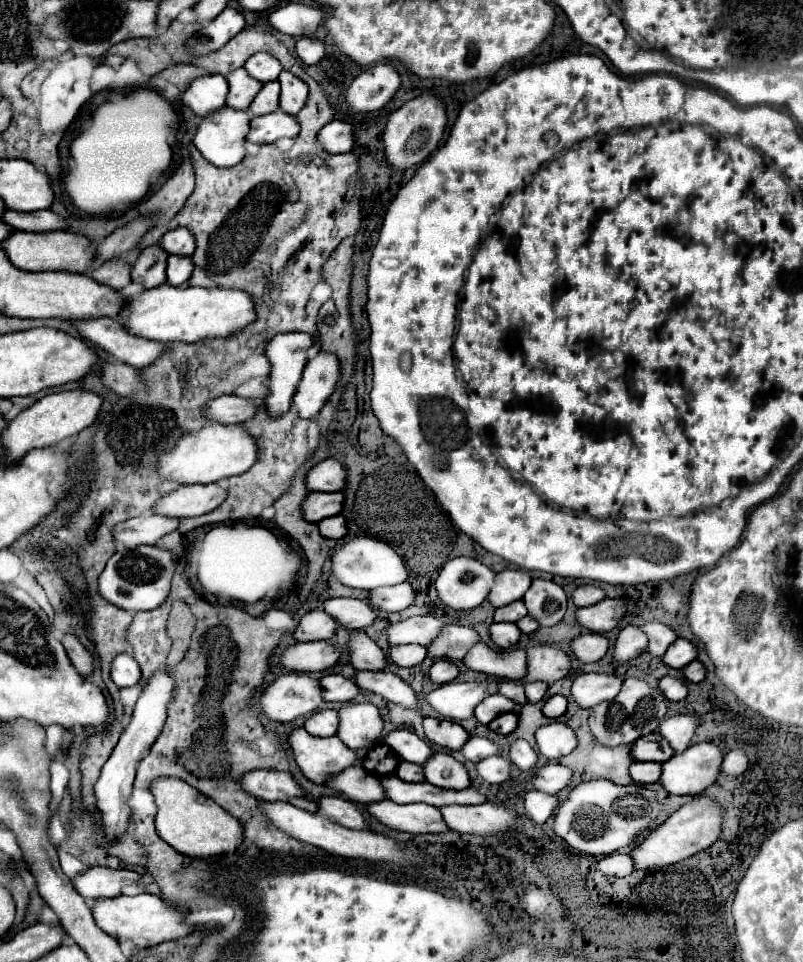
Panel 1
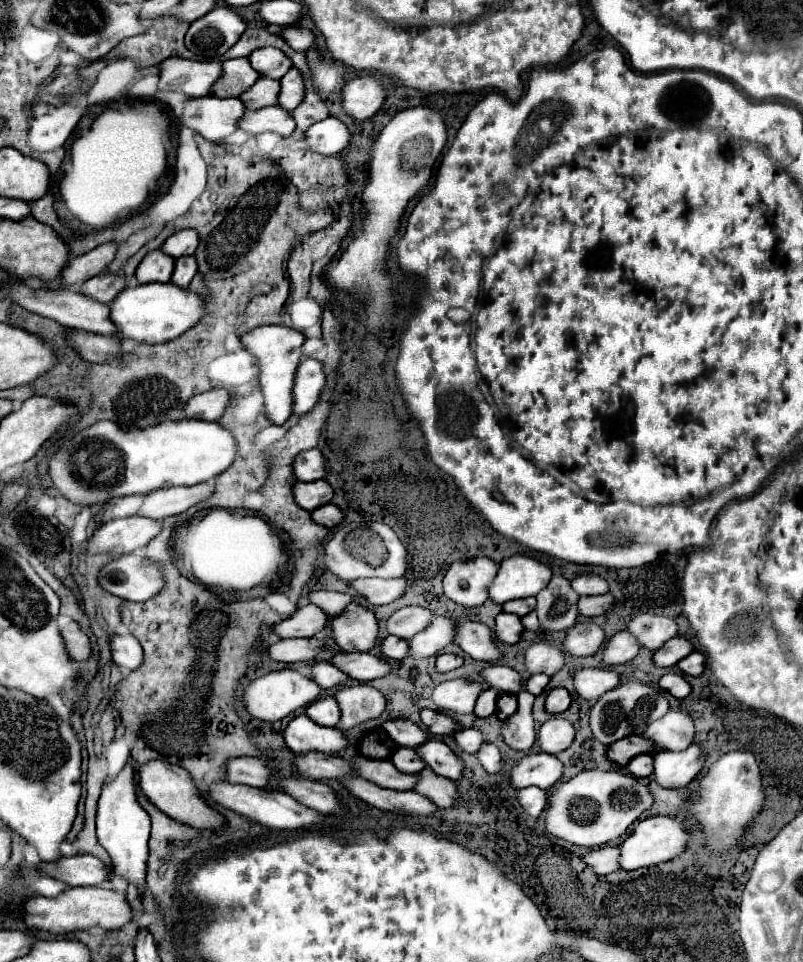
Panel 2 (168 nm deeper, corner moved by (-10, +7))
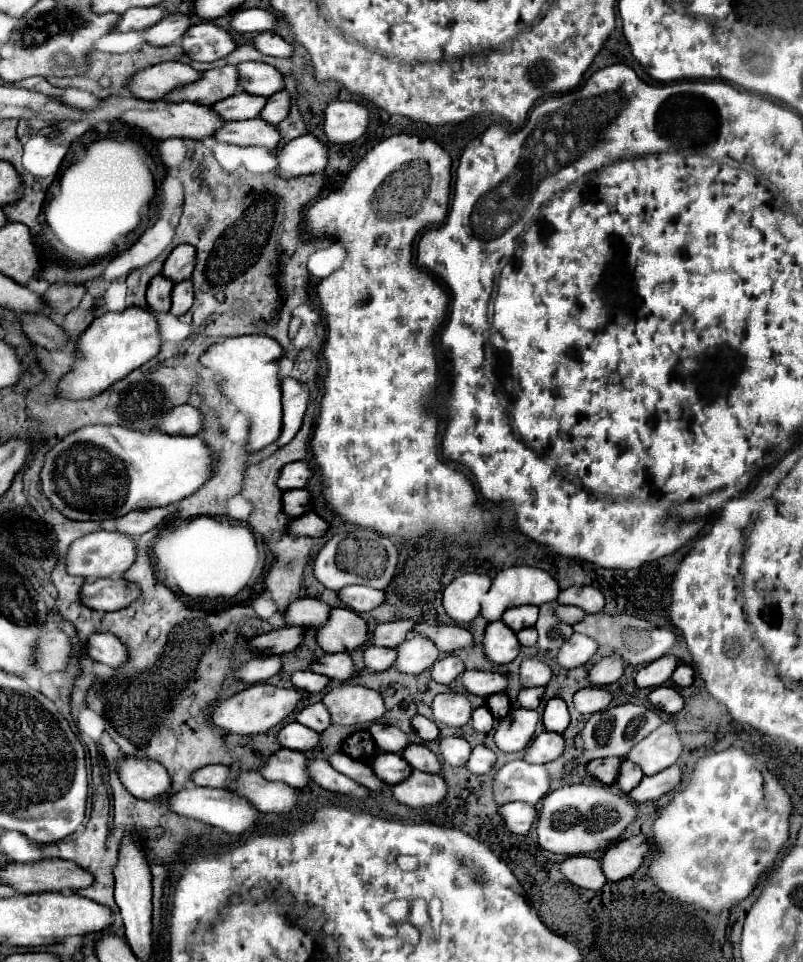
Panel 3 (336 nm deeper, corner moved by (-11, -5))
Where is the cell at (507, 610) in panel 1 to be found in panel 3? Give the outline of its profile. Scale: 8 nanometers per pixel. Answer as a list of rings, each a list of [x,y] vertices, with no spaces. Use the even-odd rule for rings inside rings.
[[[518,606],[518,608],[510,608],[504,612],[502,616],[504,624],[508,624],[514,632],[520,632],[522,628],[534,626],[538,620],[538,606]]]

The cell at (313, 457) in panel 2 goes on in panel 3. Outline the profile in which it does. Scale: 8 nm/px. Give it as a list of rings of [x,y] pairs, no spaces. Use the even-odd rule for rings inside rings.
[[[300,460],[300,462],[292,462],[288,466],[284,466],[282,474],[280,474],[280,490],[294,490],[294,488],[306,488],[308,482],[312,478],[312,468],[308,466],[308,462]]]

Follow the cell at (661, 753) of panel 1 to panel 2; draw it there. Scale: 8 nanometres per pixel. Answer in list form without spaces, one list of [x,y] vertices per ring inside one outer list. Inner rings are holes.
[[[627,736],[607,748],[607,758],[619,766],[627,766],[627,762],[637,754],[651,754],[651,750],[655,750],[653,742],[641,736]]]

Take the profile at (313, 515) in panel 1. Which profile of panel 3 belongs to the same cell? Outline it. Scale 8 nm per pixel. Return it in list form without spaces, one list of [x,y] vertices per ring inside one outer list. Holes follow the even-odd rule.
[[[288,490],[284,492],[284,512],[292,518],[300,518],[312,510],[310,506],[312,494],[308,490]]]

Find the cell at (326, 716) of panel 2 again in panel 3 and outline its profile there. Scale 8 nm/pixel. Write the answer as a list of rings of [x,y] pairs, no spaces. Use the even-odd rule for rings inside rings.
[[[316,702],[316,704],[308,706],[308,708],[304,708],[304,710],[298,714],[296,720],[298,720],[300,724],[304,724],[306,728],[318,732],[318,734],[322,734],[322,732],[332,724],[330,714],[328,714],[328,708],[326,708],[322,702]]]

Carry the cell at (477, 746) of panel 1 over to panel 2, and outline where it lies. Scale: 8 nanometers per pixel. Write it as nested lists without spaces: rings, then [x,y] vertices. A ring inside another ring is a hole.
[[[461,728],[459,732],[455,732],[453,738],[455,738],[455,744],[463,752],[469,752],[469,754],[475,754],[479,750],[479,746],[485,742],[483,734],[479,730],[473,730],[473,728]]]

